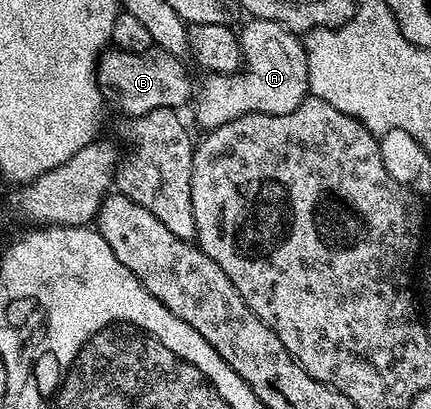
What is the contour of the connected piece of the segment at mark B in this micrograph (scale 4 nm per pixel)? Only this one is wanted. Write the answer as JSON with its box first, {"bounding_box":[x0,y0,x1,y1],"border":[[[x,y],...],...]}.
{"bounding_box":[107,48,194,116],"border":[[[159,48],[146,52],[112,52],[107,55],[108,86],[116,93],[116,102],[128,116],[154,112],[155,110],[176,110],[189,105],[194,94],[192,78],[177,55]]]}

